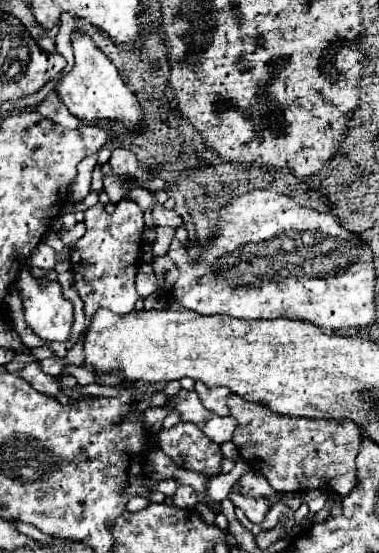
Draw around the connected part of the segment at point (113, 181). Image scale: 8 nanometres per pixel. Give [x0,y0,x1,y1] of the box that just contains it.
[106,176,130,204]

